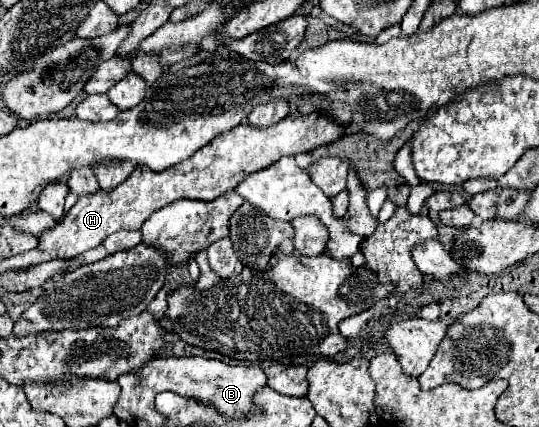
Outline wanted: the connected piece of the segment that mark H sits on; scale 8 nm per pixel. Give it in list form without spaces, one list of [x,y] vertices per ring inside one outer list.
[[[289,113],[281,123],[263,129],[253,129],[247,123],[241,123],[229,133],[211,139],[205,147],[201,147],[201,151],[195,151],[189,159],[161,173],[153,173],[147,167],[137,167],[133,175],[111,193],[97,191],[93,195],[79,197],[79,201],[65,217],[55,223],[55,227],[39,235],[39,249],[53,249],[55,257],[73,259],[75,255],[101,245],[109,235],[117,231],[141,229],[143,221],[163,205],[169,205],[177,199],[213,201],[219,195],[233,191],[245,175],[259,171],[261,167],[269,167],[285,155],[295,157],[299,153],[311,153],[321,145],[329,145],[339,139],[343,131],[345,129],[339,123],[331,123],[319,115],[303,117],[297,113]]]

